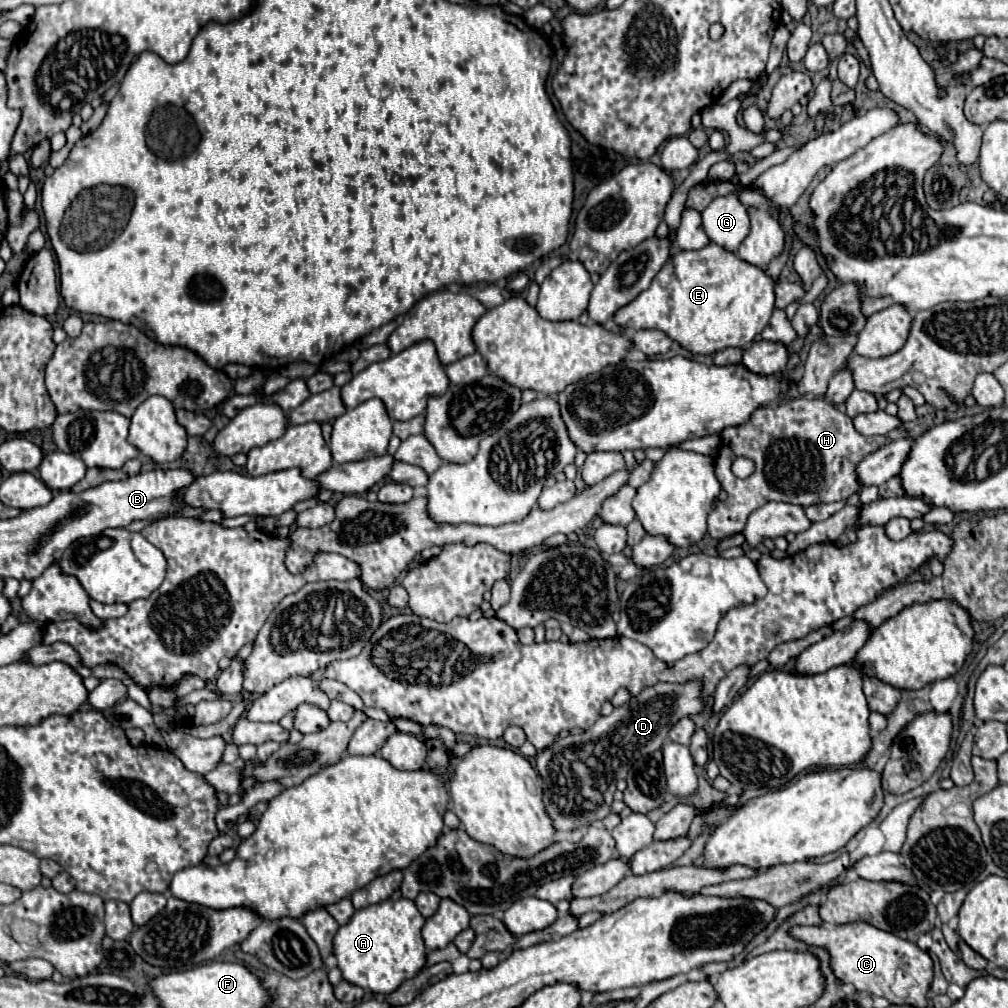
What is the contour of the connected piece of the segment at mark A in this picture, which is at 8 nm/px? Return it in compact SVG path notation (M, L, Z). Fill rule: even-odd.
M409 899L369 905L359 909L353 919L339 927L333 943L339 969L343 969L343 979L361 989L367 989L375 995L389 995L399 989L405 979L415 977L425 967L425 943L421 937L421 927L425 917Z

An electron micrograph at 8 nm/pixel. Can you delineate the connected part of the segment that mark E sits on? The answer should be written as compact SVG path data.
M709 243L699 251L677 251L675 255L671 255L669 261L661 267L661 271L651 281L651 287L639 293L631 303L617 309L613 321L619 327L625 325L635 331L661 329L691 353L713 355L727 347L745 349L749 343L753 343L755 335L759 335L769 323L773 307L775 307L775 279L769 277L761 267L755 267L739 259L735 253L715 243Z

